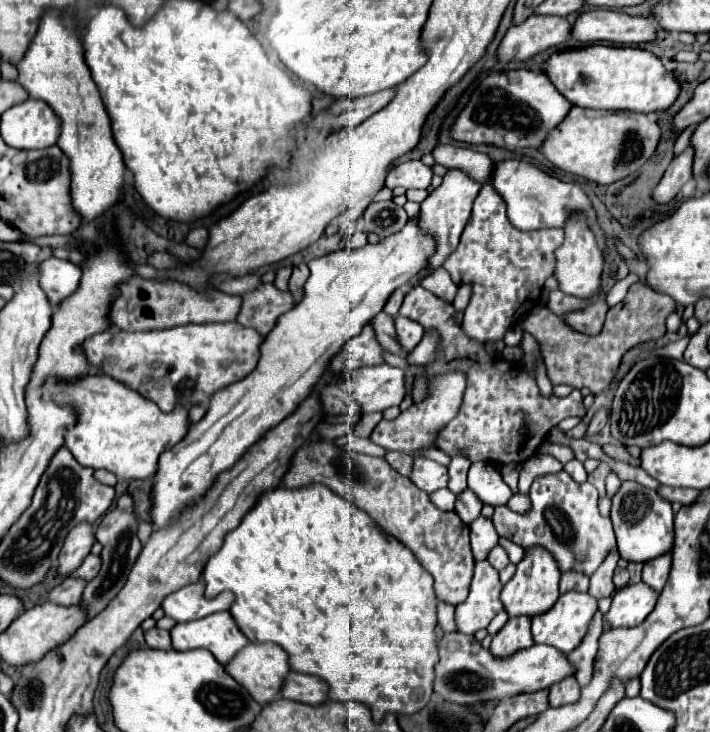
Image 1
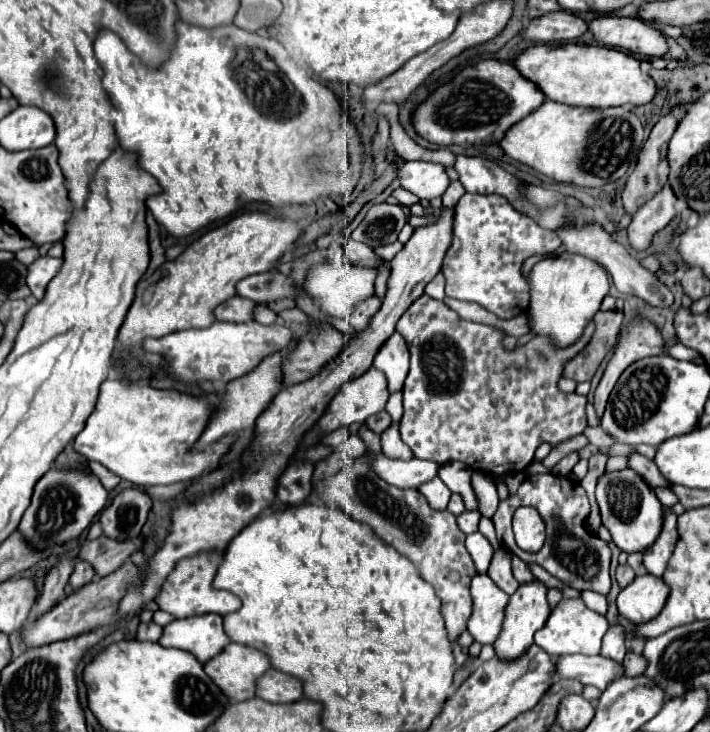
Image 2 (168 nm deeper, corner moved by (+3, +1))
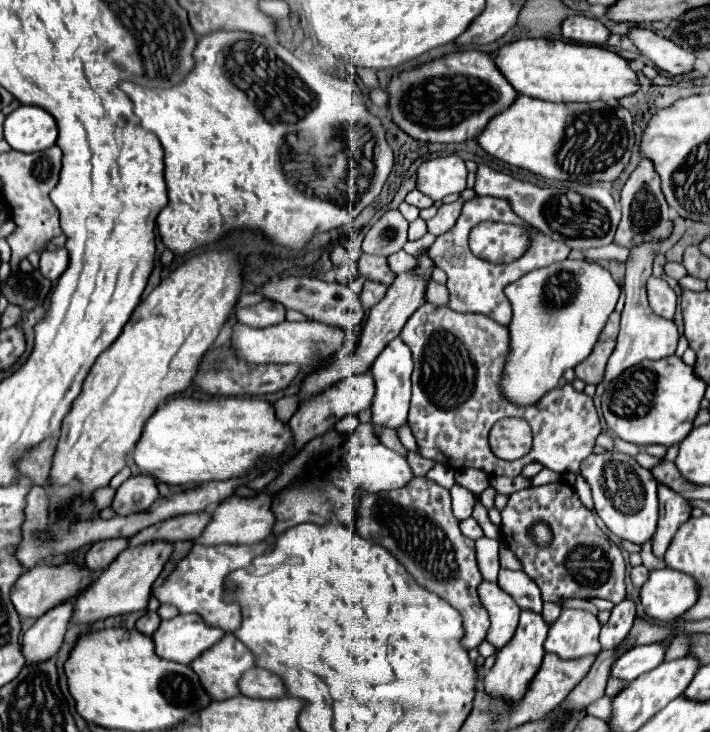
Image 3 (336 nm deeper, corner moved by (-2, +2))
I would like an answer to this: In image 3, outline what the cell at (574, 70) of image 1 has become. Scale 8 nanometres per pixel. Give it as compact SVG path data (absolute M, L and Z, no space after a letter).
M545 38L517 40L501 46L495 62L519 94L549 102L617 102L639 90L637 72L629 66L629 60L593 44Z

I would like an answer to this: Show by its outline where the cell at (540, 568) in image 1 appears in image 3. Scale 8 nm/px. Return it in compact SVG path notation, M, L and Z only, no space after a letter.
M521 612L519 618L519 626L517 632L513 634L513 638L499 650L497 654L497 662L495 666L485 674L485 690L497 698L505 698L505 700L519 700L525 690L527 684L531 682L533 674L539 670L545 648L543 642L547 638L549 632L549 624L545 622L543 614L537 612Z

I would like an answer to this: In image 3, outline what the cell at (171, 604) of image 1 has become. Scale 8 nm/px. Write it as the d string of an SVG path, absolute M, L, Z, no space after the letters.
M199 542L193 544L191 552L177 564L177 568L167 576L167 580L153 590L153 596L161 604L171 604L175 606L181 614L195 612L203 616L207 624L215 624L223 628L225 632L233 632L241 624L241 606L237 602L227 604L223 602L223 592L225 592L225 576L237 568L247 566L247 562L257 556L257 552L265 552L269 548L269 542L261 542L255 546L231 546L231 544L221 544L221 546L203 546Z

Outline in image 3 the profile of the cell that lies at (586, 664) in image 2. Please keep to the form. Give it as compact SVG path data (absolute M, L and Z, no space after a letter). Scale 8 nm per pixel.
M663 644L635 646L615 660L611 668L611 678L619 678L623 682L635 680L637 676L657 668L663 662L663 654L665 654Z

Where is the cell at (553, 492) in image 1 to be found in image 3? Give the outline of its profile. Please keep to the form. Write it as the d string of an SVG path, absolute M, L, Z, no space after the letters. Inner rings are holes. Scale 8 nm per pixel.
M555 482L555 484L543 484L543 486L529 486L519 492L513 492L509 496L507 506L501 510L501 518L503 518L501 520L503 542L507 544L509 550L513 550L517 554L517 558L523 564L523 572L537 582L537 586L541 588L543 600L551 600L551 602L559 604L561 598L575 596L575 598L589 600L589 598L597 596L597 598L611 600L613 604L619 604L625 598L625 560L621 556L621 550L619 550L619 546L613 546L609 542L609 538L597 528L593 512L581 504L581 500L571 484ZM537 520L547 522L553 530L553 542L549 548L537 548L527 536L527 528Z

